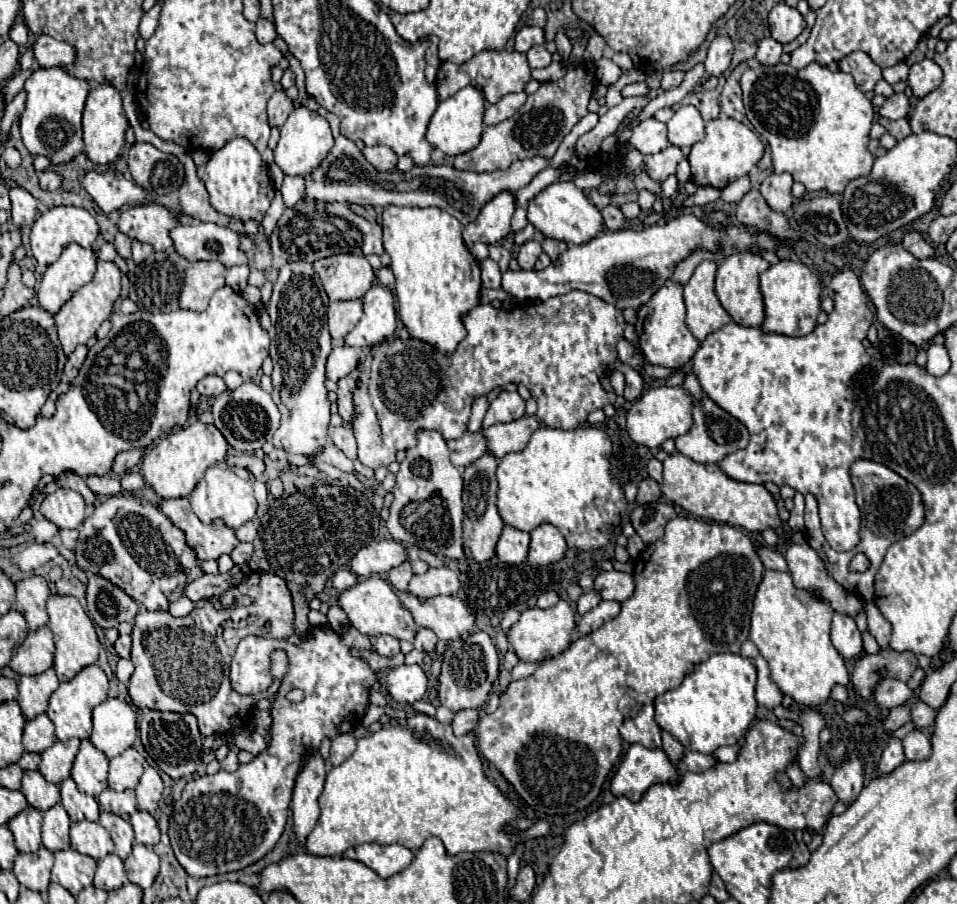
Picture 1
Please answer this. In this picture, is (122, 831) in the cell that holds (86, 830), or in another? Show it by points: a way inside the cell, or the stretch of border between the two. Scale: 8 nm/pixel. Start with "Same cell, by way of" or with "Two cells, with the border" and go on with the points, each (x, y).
Two cells, with the border (98, 821), (111, 834), (114, 843), (114, 852)

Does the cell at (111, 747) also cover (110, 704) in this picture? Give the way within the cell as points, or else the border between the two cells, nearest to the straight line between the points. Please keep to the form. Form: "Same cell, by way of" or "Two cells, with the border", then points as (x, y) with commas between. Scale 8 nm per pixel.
Same cell, by way of (109, 742)

